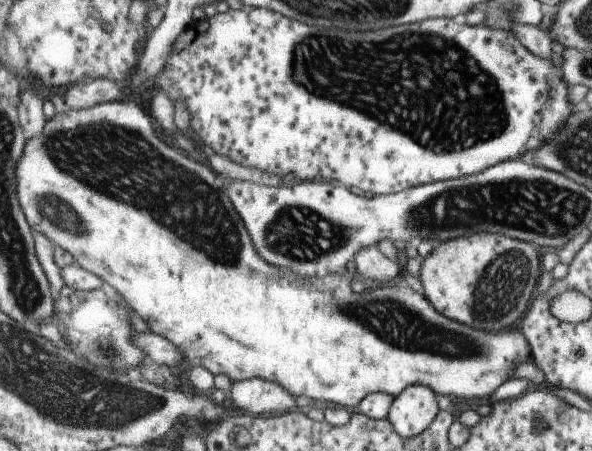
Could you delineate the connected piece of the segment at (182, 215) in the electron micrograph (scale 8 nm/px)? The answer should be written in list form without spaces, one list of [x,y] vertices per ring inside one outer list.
[[[133,98],[104,102],[88,109],[55,112],[54,117],[46,122],[43,132],[27,141],[22,159],[19,159],[17,178],[18,199],[33,232],[46,235],[55,246],[62,246],[70,252],[76,264],[116,288],[153,332],[164,336],[180,348],[184,354],[181,368],[193,370],[196,367],[205,367],[215,376],[226,374],[233,382],[252,378],[277,381],[295,396],[307,396],[313,400],[357,407],[371,393],[386,392],[398,397],[406,388],[416,384],[430,386],[442,395],[485,398],[491,396],[503,382],[513,379],[514,372],[522,366],[523,362],[532,362],[532,346],[519,327],[501,333],[488,333],[483,329],[476,329],[447,318],[430,303],[426,296],[417,294],[411,286],[405,284],[402,277],[370,292],[355,293],[347,274],[327,275],[320,279],[303,279],[297,278],[298,275],[290,271],[267,264],[261,258],[261,253],[258,252],[242,216],[234,207],[230,194],[225,194],[216,188],[219,178],[215,176],[213,169],[197,160],[191,160],[183,150],[179,152],[173,146],[169,146],[165,140],[161,140],[155,132],[151,116],[147,116]]]

